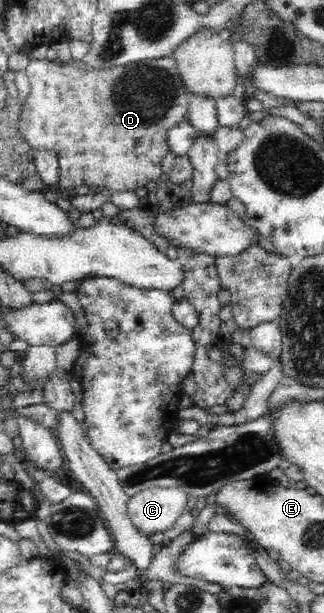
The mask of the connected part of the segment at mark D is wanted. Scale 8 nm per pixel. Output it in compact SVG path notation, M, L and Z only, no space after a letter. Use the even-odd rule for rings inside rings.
M173 56L131 62L107 70L83 69L81 60L61 65L59 61L31 59L25 69L30 92L21 110L19 129L37 150L55 149L59 155L59 186L101 186L110 192L134 192L159 181L161 162L169 151L169 130L186 119L188 90Z

